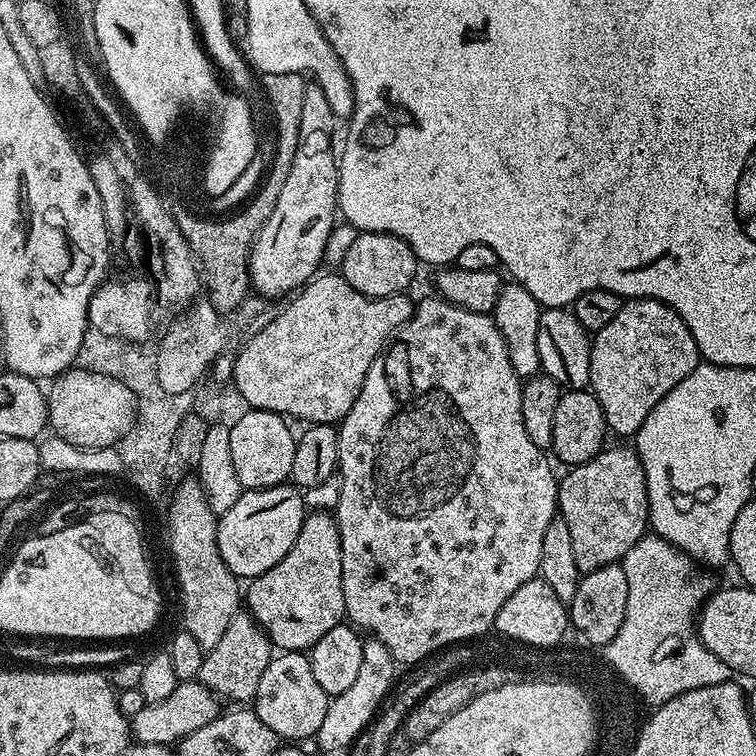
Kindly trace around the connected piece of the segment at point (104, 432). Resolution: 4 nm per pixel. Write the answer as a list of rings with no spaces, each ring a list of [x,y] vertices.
[[[76,372],[74,378],[61,380],[60,385],[47,390],[46,395],[48,398],[48,422],[51,431],[79,448],[108,448],[110,438],[121,434],[126,422],[132,420],[132,404],[126,402],[124,388],[120,388],[120,384],[111,383],[110,380],[86,378],[84,372]]]

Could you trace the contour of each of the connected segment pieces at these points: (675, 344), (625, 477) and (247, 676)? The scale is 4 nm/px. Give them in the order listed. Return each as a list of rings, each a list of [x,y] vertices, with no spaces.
[[[628,298],[607,326],[591,337],[588,388],[602,406],[609,433],[635,437],[646,414],[686,378],[702,357],[686,322],[669,304],[651,298]]]
[[[605,447],[597,456],[585,464],[569,467],[565,476],[561,475],[556,489],[556,502],[559,515],[570,530],[570,539],[574,546],[574,562],[578,562],[580,573],[593,572],[607,564],[618,564],[635,544],[649,531],[648,491],[646,474],[638,458],[635,447]]]
[[[241,610],[234,618],[230,618],[230,626],[226,626],[218,646],[207,649],[198,677],[199,683],[206,685],[212,695],[221,701],[251,701],[258,690],[258,678],[262,678],[262,670],[266,670],[273,655],[274,645],[268,635],[261,630],[251,614]]]

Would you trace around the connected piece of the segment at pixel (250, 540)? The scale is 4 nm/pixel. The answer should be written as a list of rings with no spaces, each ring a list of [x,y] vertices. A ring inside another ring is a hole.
[[[285,482],[273,488],[249,488],[241,491],[238,502],[234,502],[230,510],[219,513],[216,521],[216,541],[222,554],[222,562],[226,562],[228,569],[238,578],[255,578],[266,574],[266,570],[270,570],[270,566],[278,566],[278,562],[286,558],[290,546],[294,546],[294,538],[298,538],[302,530],[305,515],[303,491],[291,483]]]

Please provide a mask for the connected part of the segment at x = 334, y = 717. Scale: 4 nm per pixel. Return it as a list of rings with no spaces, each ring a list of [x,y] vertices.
[[[365,639],[361,668],[357,671],[357,677],[349,689],[329,701],[326,716],[315,734],[315,743],[318,742],[324,751],[336,754],[350,747],[356,738],[358,740],[387,699],[392,688],[390,682],[396,674],[395,667],[397,668],[396,661],[382,642]]]

